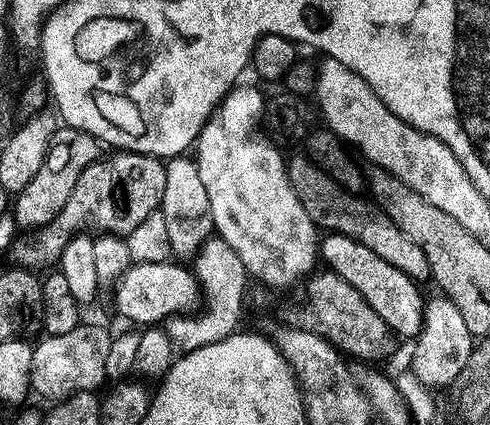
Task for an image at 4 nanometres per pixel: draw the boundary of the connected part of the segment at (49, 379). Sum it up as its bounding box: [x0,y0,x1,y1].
[31,323,112,402]

